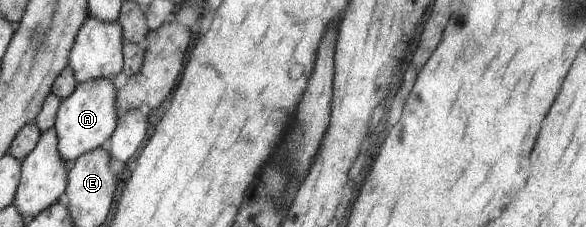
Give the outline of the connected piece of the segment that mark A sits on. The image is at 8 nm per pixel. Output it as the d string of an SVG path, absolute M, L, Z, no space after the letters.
M92 79L79 82L75 91L61 100L54 127L58 133L60 154L66 163L70 164L81 154L106 146L118 124L117 95L112 79Z

